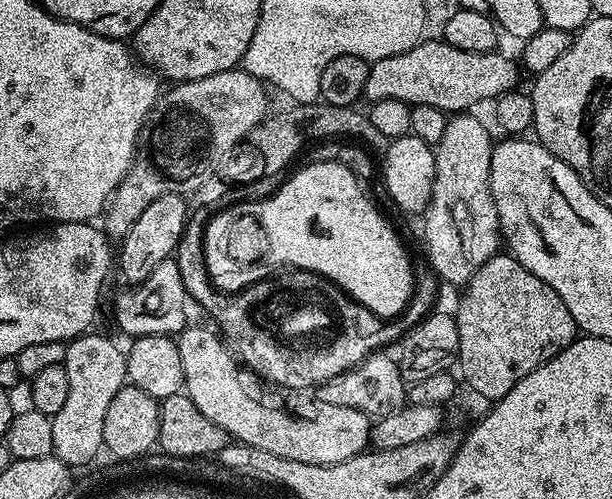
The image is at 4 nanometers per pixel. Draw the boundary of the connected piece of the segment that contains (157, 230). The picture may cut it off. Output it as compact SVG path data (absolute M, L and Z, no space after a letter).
M181 193L161 195L153 199L153 203L149 203L149 207L141 211L141 215L137 215L137 223L129 227L129 231L121 239L120 245L123 246L120 249L118 246L117 249L117 273L119 269L120 275L127 280L128 286L134 287L141 284L151 274L153 267L157 267L157 263L174 254L183 234L183 228L187 226L188 216L189 201Z

